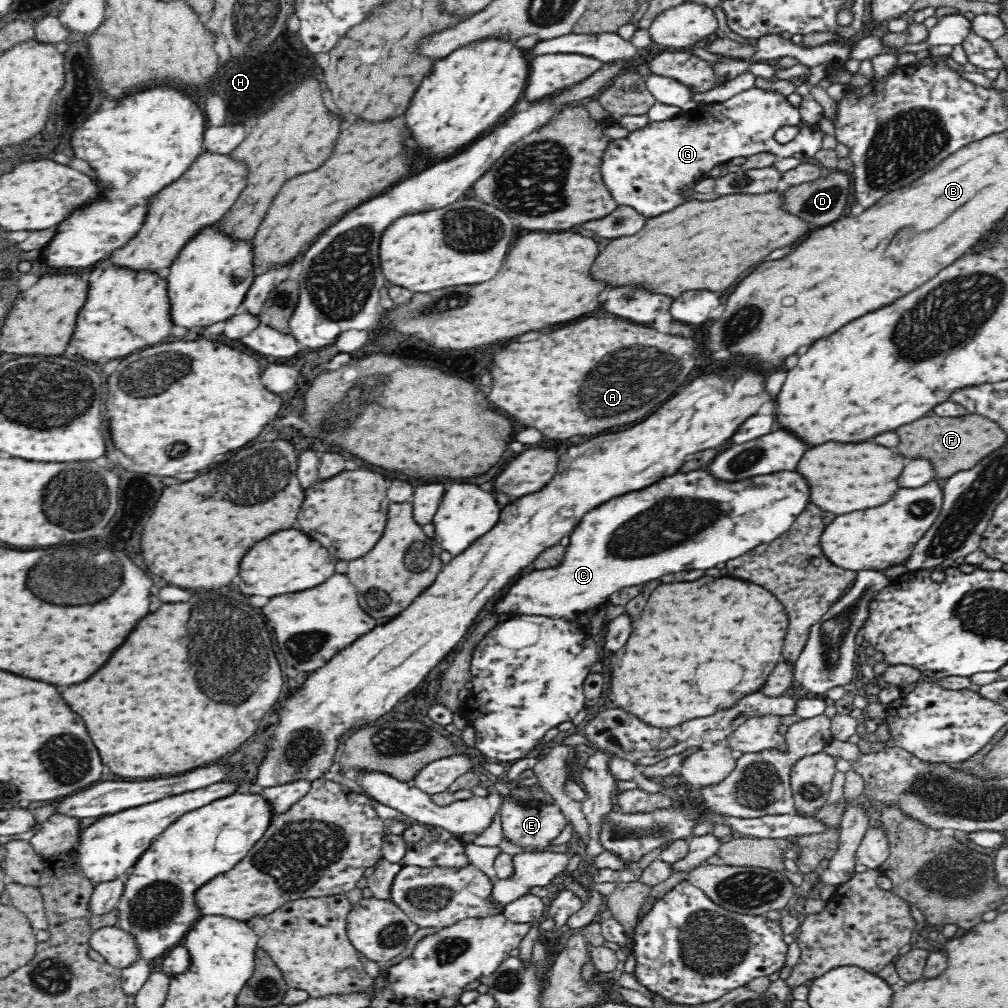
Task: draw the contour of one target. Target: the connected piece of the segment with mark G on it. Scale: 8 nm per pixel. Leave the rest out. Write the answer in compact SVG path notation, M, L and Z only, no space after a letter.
M752 87L744 90L724 102L699 105L692 110L678 112L672 120L648 122L644 128L629 132L627 136L612 139L608 142L602 162L600 175L606 189L619 205L628 205L641 212L644 216L658 216L684 203L682 194L690 192L694 180L714 174L718 166L733 158L752 158L760 153L771 152L778 158L808 158L813 157L822 149L822 137L816 136L818 127L808 127L808 138L794 138L788 144L780 144L775 139L776 132L781 132L786 126L798 126L801 112L798 106L792 105L787 96L775 90Z

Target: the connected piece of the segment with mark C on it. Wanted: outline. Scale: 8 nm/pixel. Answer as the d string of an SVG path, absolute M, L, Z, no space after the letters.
M708 467L687 473L677 472L586 512L565 546L564 560L554 568L532 570L521 576L490 613L502 620L522 615L554 617L581 627L578 622L580 614L606 606L610 595L621 588L640 586L680 570L714 568L720 562L742 556L751 548L777 540L790 530L794 518L808 502L810 490L798 472L776 472L734 482L715 478Z

